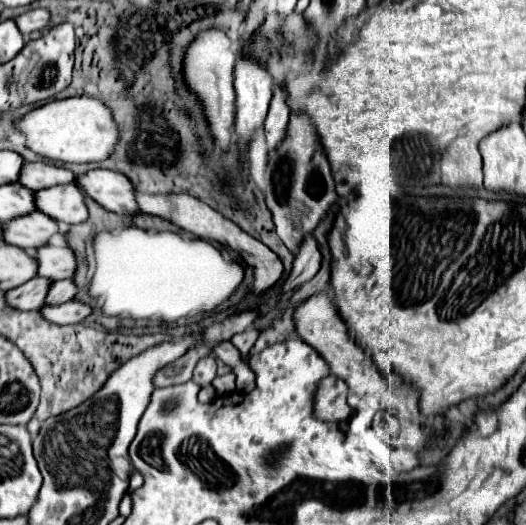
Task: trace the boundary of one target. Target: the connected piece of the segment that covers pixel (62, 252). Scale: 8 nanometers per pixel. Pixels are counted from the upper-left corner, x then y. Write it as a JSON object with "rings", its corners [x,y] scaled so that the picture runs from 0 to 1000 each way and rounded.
{"rings":[[[86,467],[78,474],[70,474],[67,482],[70,501],[74,501],[74,524],[112,535],[112,531],[139,531],[143,512],[146,512],[146,497],[139,478],[120,467],[120,470],[101,470],[101,467]]]}

